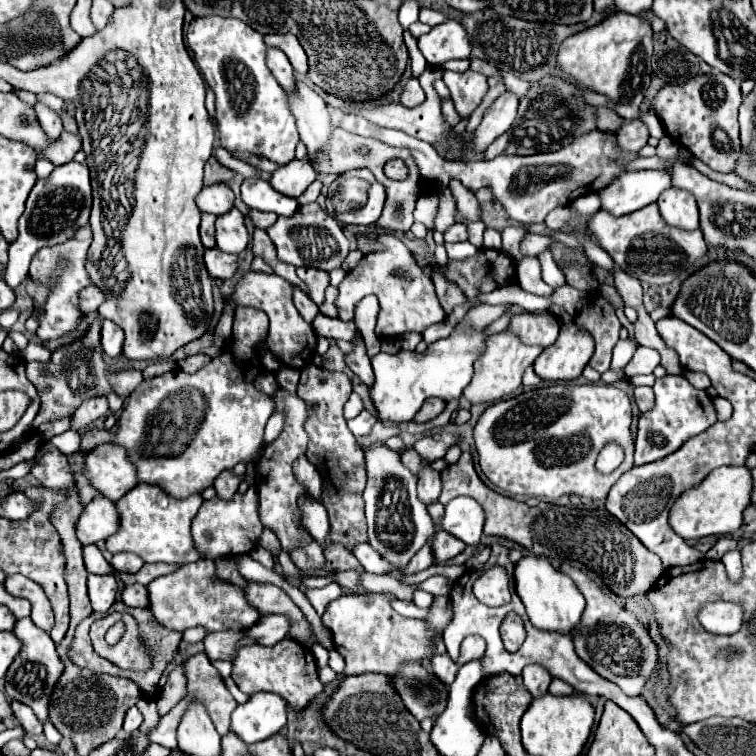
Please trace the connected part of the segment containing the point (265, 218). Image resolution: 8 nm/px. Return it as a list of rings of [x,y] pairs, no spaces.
[[[250,210],[250,214],[248,214],[250,218],[252,218],[252,222],[254,222],[254,226],[258,226],[258,228],[270,228],[274,222],[276,222],[276,214],[272,214],[272,212],[258,212],[258,210]]]

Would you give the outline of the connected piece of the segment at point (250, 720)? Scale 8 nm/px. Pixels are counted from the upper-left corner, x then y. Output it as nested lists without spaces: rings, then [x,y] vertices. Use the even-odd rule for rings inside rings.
[[[258,692],[232,712],[230,730],[246,744],[262,742],[286,724],[286,702],[276,694]]]

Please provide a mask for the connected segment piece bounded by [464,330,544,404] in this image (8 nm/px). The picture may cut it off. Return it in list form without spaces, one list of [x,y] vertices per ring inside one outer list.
[[[504,330],[500,334],[494,334],[488,338],[488,348],[482,354],[482,358],[478,358],[478,362],[474,362],[474,378],[470,382],[470,386],[466,386],[464,396],[470,400],[470,404],[492,404],[508,394],[512,394],[520,384],[522,384],[522,374],[528,366],[532,366],[532,362],[538,358],[538,354],[542,352],[542,346],[528,346],[524,344],[514,332]]]

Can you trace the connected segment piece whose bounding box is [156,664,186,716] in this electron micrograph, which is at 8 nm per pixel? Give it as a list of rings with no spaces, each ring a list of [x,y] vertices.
[[[178,664],[178,666],[174,666],[174,670],[168,676],[168,682],[160,692],[160,700],[156,700],[160,716],[164,716],[170,708],[174,708],[184,698],[184,694],[186,694],[184,670],[182,670],[182,664]]]

